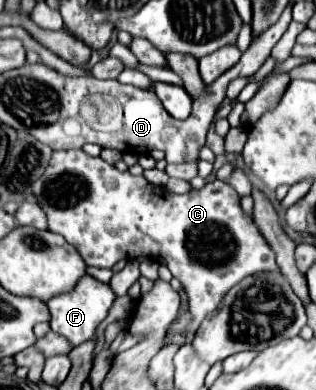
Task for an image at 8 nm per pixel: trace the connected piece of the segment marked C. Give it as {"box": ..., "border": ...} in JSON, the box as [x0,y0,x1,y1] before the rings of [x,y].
{"box":[31,149,279,335],"border":[[[77,149],[53,151],[45,173],[35,183],[31,183],[31,189],[39,207],[47,215],[49,229],[63,235],[81,253],[87,265],[111,269],[119,259],[125,259],[125,253],[129,259],[145,255],[167,265],[173,277],[181,281],[189,297],[191,323],[183,335],[195,333],[203,319],[219,307],[221,299],[235,283],[263,271],[279,271],[271,247],[267,247],[267,241],[259,235],[253,219],[243,213],[237,191],[219,179],[207,183],[199,191],[193,189],[185,195],[171,195],[165,187],[153,185],[145,177],[133,177],[129,171],[121,173],[101,157],[91,157]]]}

